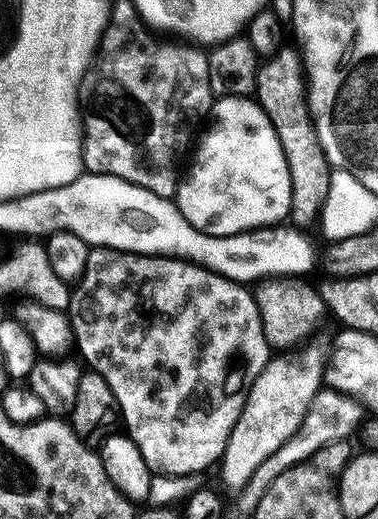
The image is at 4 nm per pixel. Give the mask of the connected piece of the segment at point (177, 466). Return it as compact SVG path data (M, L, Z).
M93 248L87 258L87 270L83 270L80 280L76 281L72 289L67 315L73 328L73 344L81 351L80 359L92 371L98 372L107 386L111 386L123 428L125 424L124 431L135 442L135 446L139 446L139 454L143 454L143 462L147 462L150 472L159 476L197 476L204 468L212 464L214 467L220 461L231 438L231 430L235 430L235 422L239 422L239 414L243 414L251 386L271 359L271 349L263 334L263 322L259 318L257 297L246 285L228 280L189 260L181 260L178 256L148 256L142 252Z

